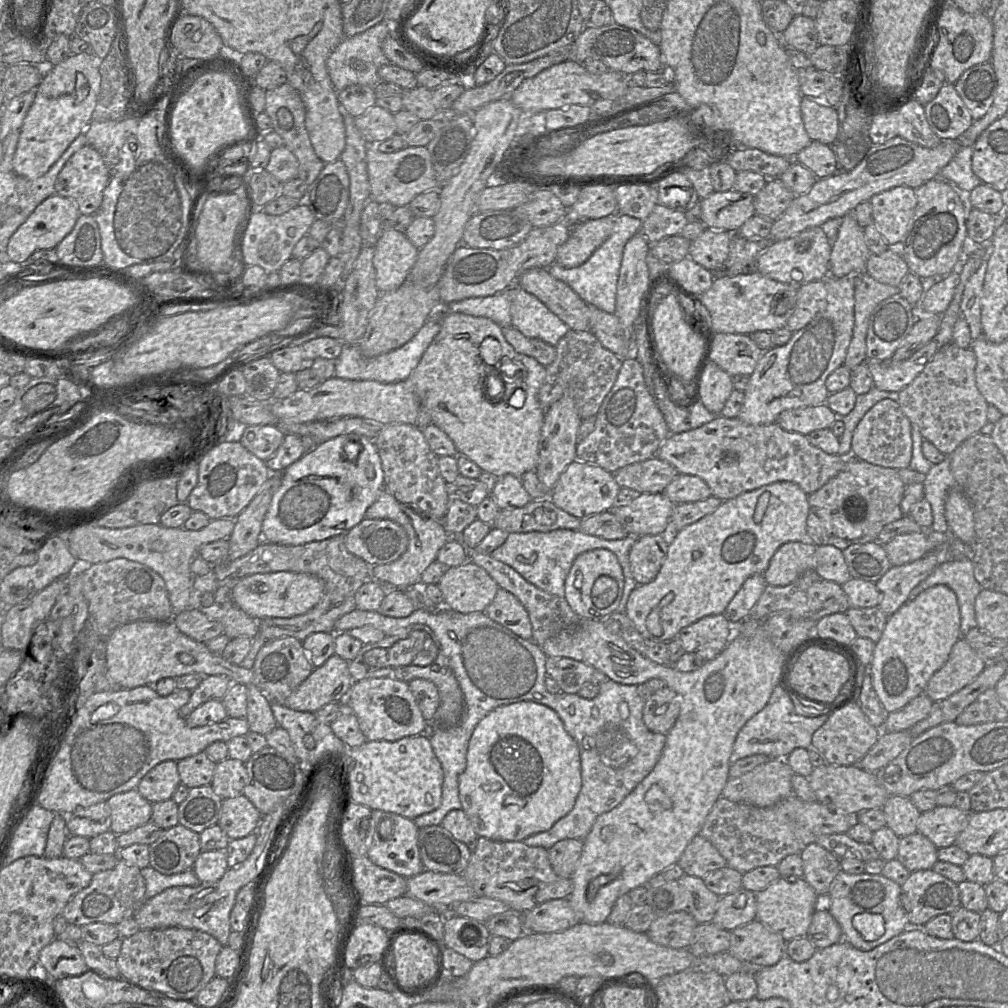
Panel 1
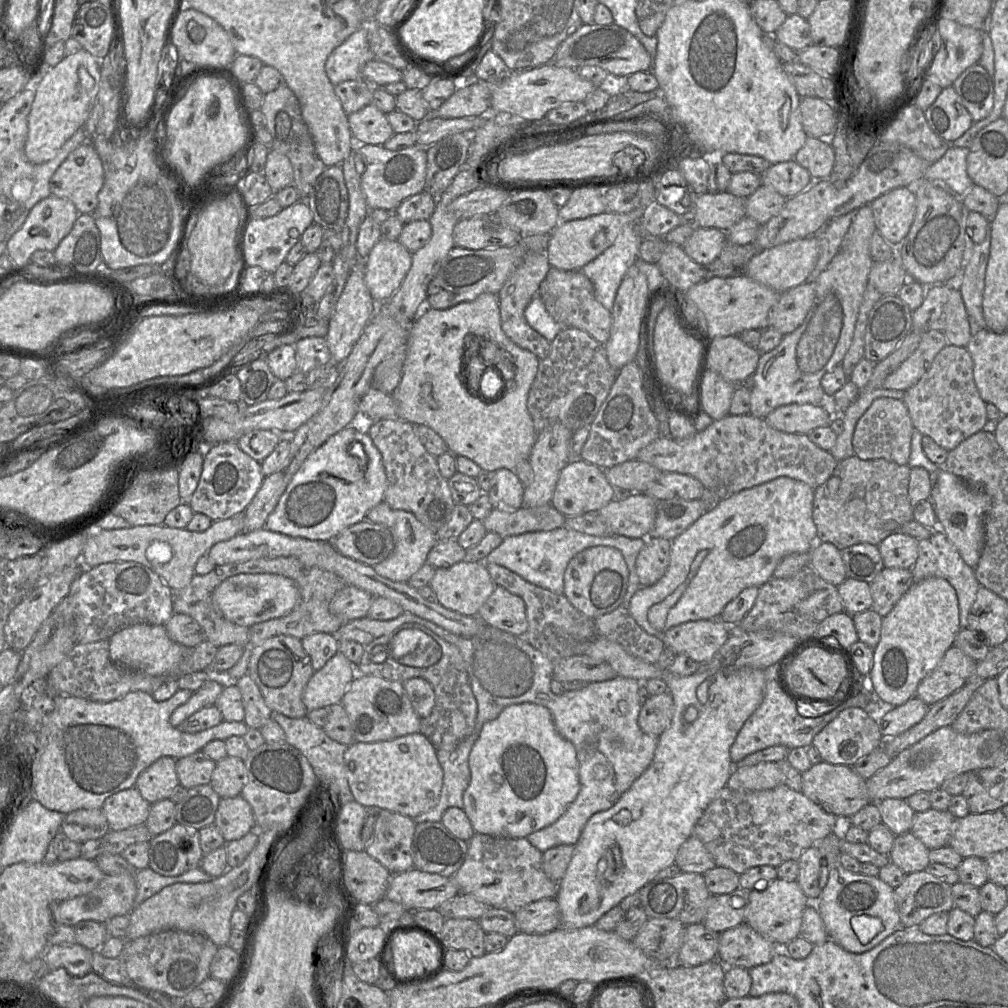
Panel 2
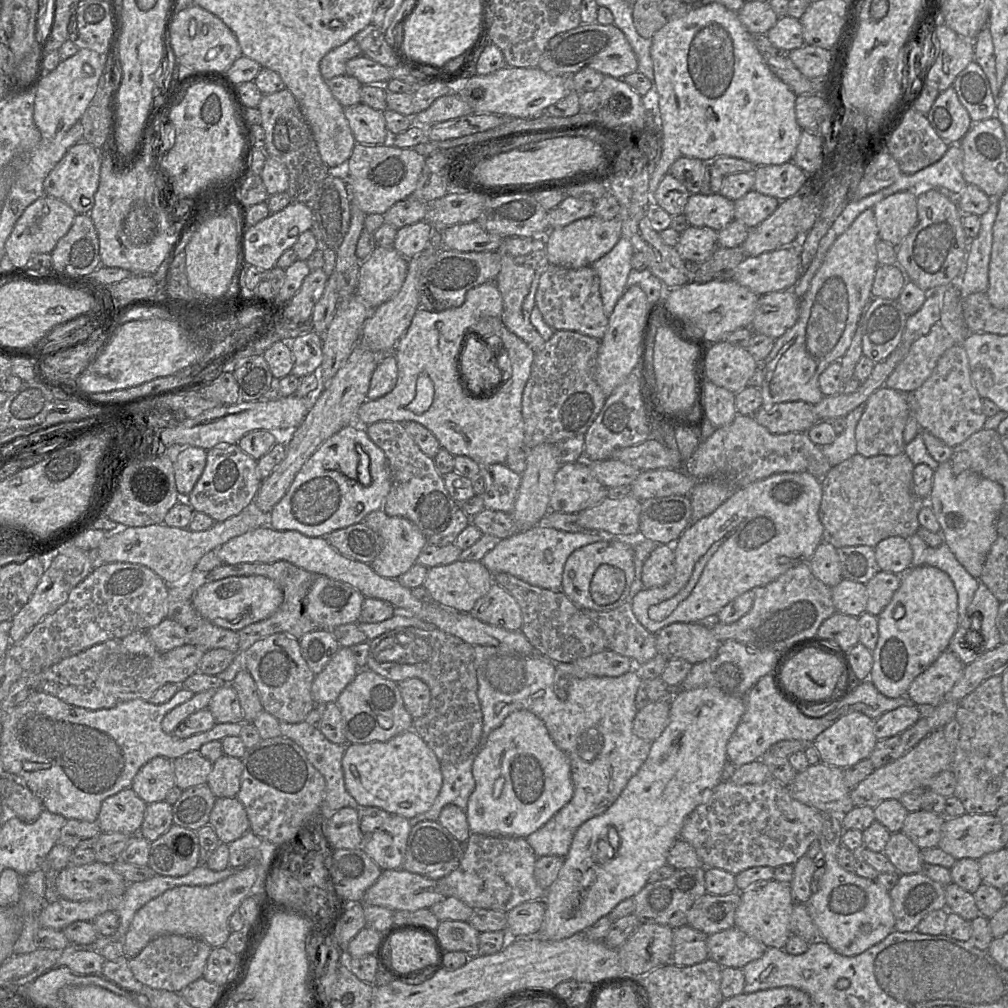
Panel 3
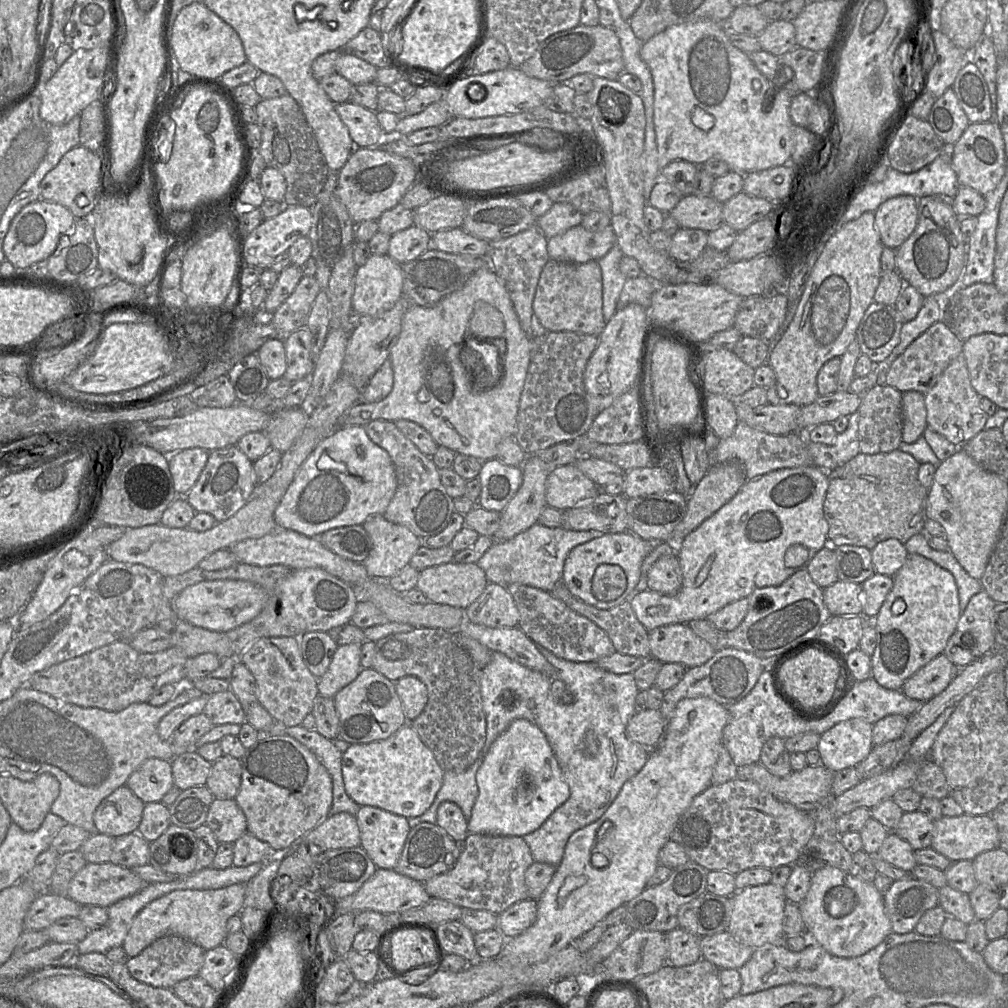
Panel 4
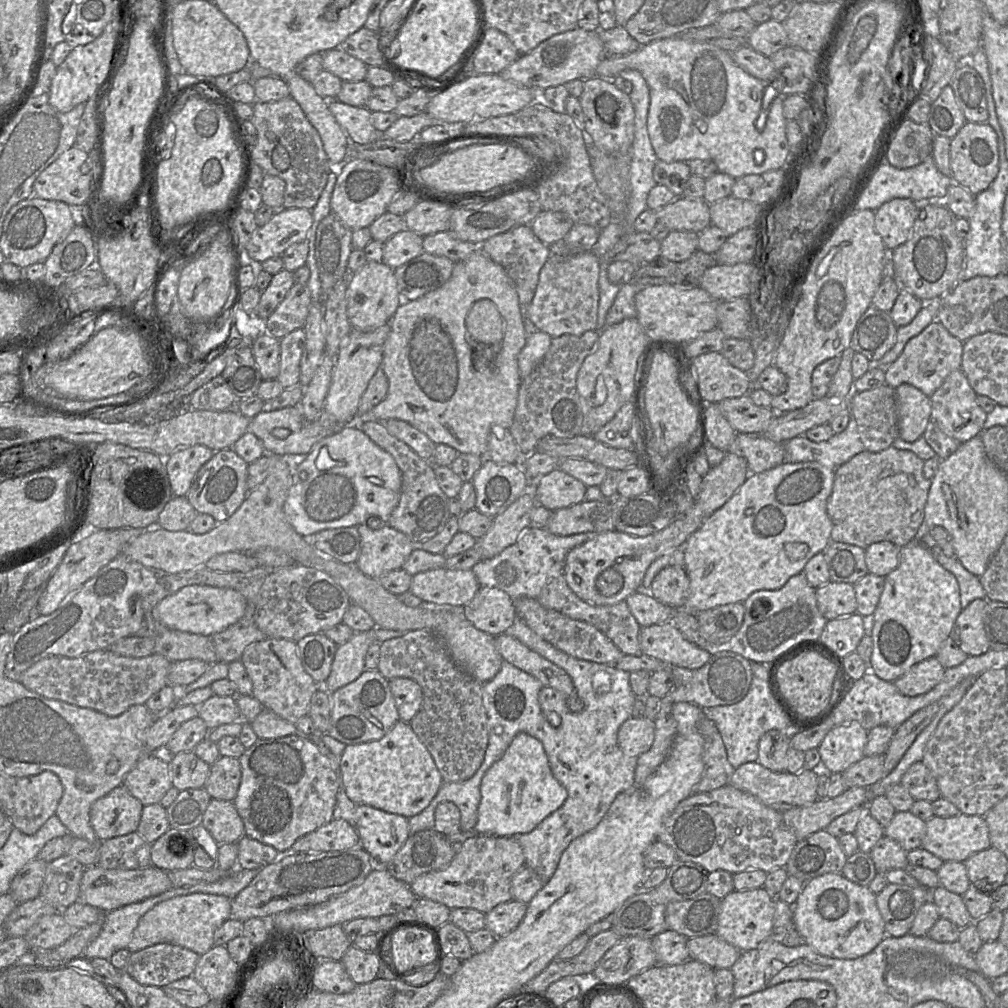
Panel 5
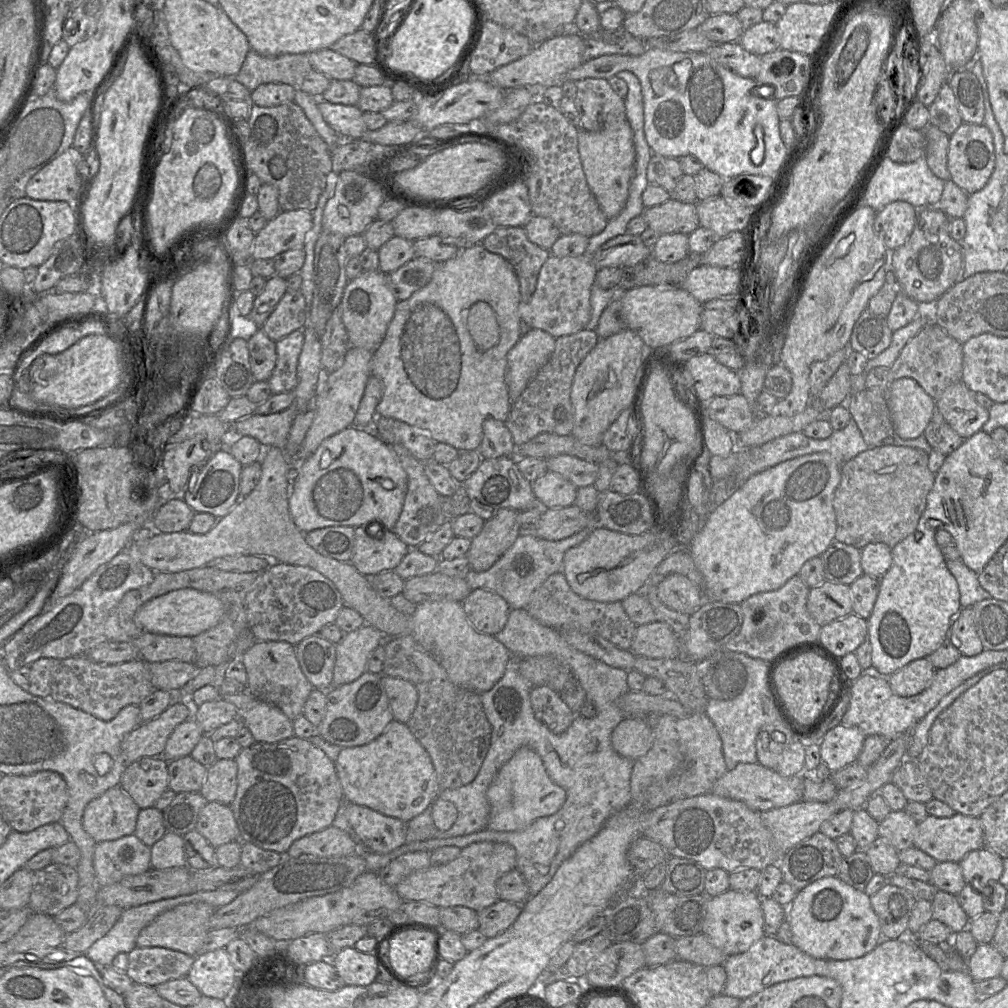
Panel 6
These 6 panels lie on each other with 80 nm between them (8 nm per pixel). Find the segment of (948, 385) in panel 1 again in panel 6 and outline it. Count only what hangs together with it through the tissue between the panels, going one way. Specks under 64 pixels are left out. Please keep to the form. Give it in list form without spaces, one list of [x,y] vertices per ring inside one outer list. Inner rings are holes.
[[[962,381],[949,386],[935,400],[940,412],[950,427],[964,440],[982,431],[989,419],[989,410],[974,400],[976,392],[970,391]]]

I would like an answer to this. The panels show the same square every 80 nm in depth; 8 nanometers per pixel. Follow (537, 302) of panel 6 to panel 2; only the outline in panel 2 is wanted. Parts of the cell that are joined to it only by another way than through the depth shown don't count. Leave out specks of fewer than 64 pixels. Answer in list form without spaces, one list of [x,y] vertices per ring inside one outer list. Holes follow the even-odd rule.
[[[550,267],[540,283],[538,294],[549,314],[563,327],[574,327],[589,333],[602,345],[608,341],[611,330],[611,311],[595,297],[591,280],[580,270],[561,270]]]

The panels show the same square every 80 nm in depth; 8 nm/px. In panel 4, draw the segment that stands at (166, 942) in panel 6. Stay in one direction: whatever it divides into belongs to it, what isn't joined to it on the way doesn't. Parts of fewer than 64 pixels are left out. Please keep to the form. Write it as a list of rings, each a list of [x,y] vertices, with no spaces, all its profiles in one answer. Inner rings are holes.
[[[246,883],[214,890],[184,889],[172,891],[145,906],[133,919],[122,944],[127,958],[138,956],[145,948],[164,936],[179,936],[205,951],[222,945],[227,938],[226,924],[244,908]]]

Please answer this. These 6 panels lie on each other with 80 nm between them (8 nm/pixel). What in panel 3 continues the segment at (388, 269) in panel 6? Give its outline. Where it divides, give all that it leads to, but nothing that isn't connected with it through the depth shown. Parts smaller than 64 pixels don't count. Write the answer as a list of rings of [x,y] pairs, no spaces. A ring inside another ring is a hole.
[[[427,221],[403,226],[397,229],[393,248],[409,259],[426,248],[431,238],[431,230],[432,226]]]

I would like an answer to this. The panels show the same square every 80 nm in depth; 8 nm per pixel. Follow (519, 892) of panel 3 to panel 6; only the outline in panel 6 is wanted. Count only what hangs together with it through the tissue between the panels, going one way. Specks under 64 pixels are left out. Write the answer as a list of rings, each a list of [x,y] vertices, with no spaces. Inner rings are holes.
[[[476,842],[461,849],[460,855],[442,865],[431,865],[417,870],[395,886],[404,902],[423,901],[438,908],[464,906],[476,912],[487,908],[497,901],[498,880],[516,868],[516,850],[506,843]]]

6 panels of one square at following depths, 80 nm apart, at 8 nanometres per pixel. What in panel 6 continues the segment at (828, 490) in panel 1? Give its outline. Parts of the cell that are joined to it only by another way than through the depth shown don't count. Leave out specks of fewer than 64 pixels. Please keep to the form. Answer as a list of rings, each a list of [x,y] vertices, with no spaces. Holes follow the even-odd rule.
[[[883,444],[861,452],[840,467],[841,480],[835,491],[833,508],[837,529],[835,540],[861,550],[870,543],[884,543],[891,549],[916,531],[933,487],[935,474],[928,468],[929,454],[907,446]]]

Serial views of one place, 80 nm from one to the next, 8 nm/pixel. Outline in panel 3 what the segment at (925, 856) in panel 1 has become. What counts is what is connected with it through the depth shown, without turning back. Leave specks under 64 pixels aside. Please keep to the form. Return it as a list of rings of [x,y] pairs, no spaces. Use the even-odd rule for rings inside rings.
[[[902,832],[891,833],[883,853],[901,875],[920,873],[924,864],[922,850]]]

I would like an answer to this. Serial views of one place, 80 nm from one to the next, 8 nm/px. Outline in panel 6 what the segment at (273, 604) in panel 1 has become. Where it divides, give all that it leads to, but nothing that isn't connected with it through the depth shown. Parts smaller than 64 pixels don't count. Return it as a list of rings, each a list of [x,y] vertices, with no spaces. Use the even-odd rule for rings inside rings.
[[[184,588],[171,591],[144,603],[134,614],[134,621],[150,633],[195,637],[217,625],[224,612],[223,603],[215,595],[192,588]]]

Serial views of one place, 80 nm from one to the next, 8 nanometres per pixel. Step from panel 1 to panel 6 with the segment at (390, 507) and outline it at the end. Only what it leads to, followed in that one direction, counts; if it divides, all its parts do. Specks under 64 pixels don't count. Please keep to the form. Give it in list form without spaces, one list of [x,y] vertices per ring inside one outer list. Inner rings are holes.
[[[356,527],[354,530],[355,544],[350,562],[362,575],[375,575],[394,570],[410,549],[394,531],[383,529],[383,535],[377,538],[369,535],[365,527]]]

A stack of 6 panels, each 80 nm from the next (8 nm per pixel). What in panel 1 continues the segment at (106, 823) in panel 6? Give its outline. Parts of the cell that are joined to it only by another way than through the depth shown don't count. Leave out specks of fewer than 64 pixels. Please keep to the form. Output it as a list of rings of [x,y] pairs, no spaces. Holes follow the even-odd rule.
[[[137,789],[113,795],[107,802],[111,810],[110,830],[116,835],[143,826],[152,819],[153,804]]]

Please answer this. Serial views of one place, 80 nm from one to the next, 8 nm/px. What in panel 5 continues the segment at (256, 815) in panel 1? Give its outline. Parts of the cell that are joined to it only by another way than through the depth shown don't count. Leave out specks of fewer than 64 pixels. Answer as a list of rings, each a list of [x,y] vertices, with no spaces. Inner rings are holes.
[[[211,799],[201,825],[219,845],[237,843],[245,835],[244,823],[233,801]]]

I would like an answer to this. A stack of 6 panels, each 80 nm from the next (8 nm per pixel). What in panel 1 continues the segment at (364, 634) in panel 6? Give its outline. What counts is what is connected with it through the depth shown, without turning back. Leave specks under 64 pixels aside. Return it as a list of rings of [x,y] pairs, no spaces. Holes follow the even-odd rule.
[[[333,654],[323,665],[317,668],[314,667],[308,678],[285,700],[284,706],[296,711],[314,713],[330,702],[345,702],[353,682],[353,678],[349,672],[349,661],[337,654]]]

